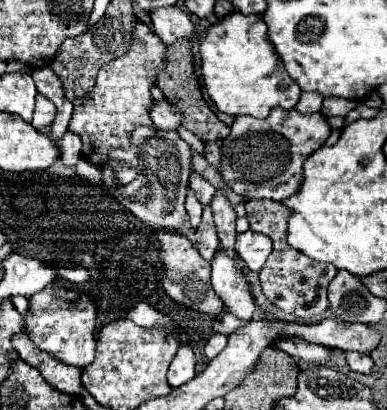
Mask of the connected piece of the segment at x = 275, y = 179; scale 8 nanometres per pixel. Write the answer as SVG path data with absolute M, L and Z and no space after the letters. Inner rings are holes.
M273 109L269 117L237 117L221 149L221 175L229 187L245 199L285 201L303 183L303 161L317 151L331 135L331 127L321 113L303 115L295 109Z

